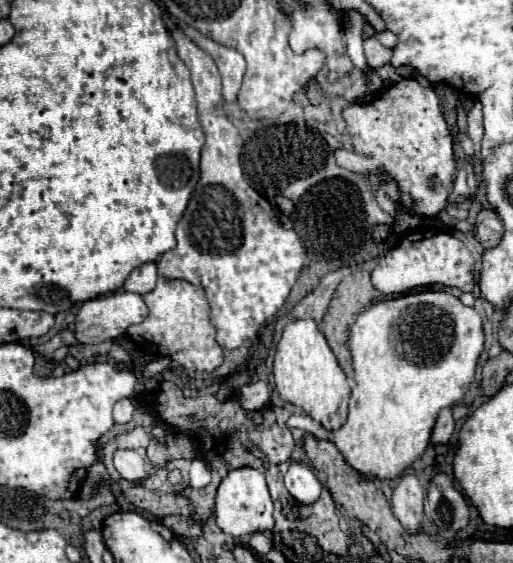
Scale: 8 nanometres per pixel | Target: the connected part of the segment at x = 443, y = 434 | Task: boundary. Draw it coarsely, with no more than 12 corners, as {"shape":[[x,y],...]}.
{"shape":[[443,409],[431,433],[433,445],[445,445],[455,429],[451,409]]}

